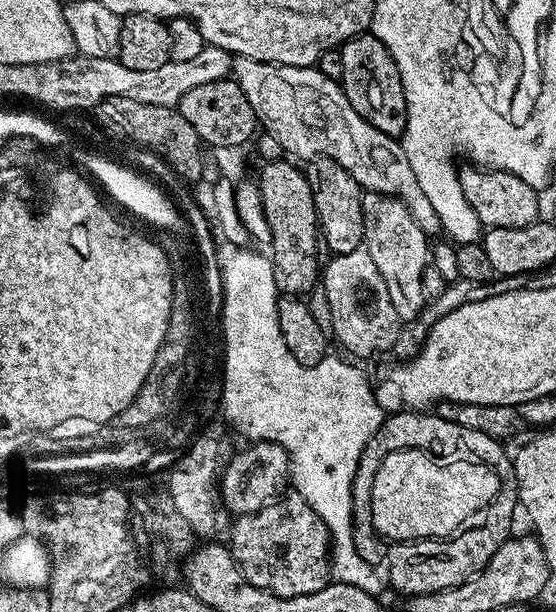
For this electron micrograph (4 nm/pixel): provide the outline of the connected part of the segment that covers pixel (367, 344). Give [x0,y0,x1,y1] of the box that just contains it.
[321,249,401,355]

